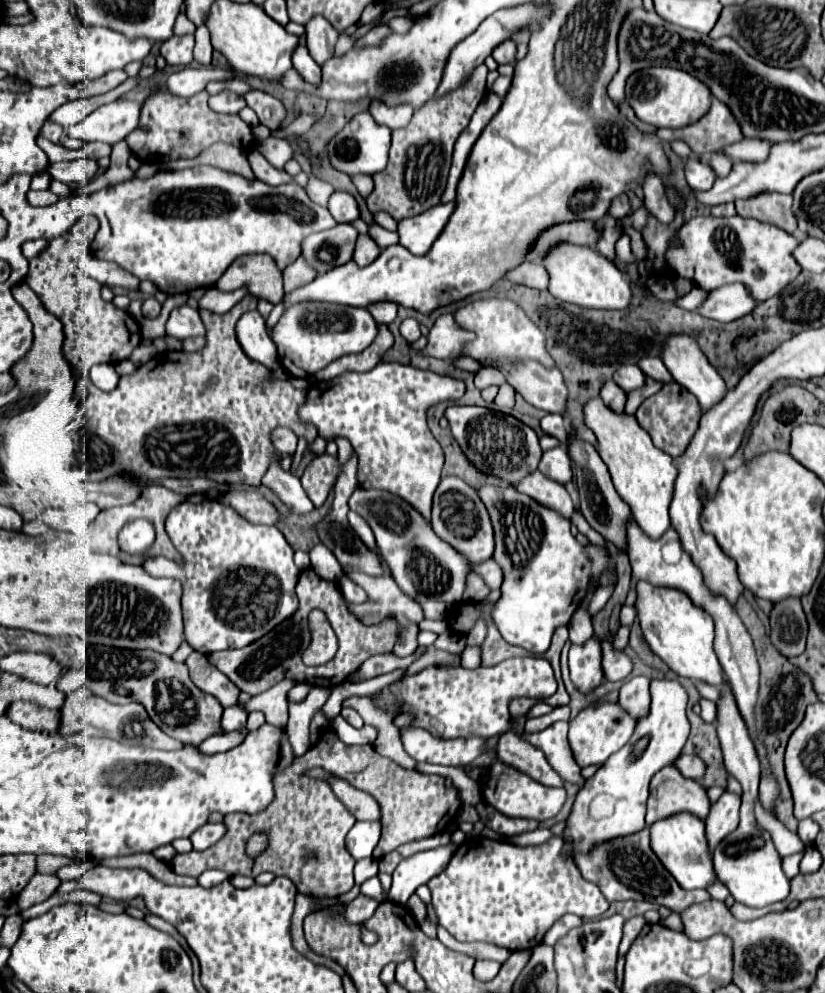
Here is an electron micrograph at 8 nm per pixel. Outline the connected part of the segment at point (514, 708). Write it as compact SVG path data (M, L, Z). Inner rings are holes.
M516 698L510 702L510 716L516 718L516 716L526 716L528 708L536 704L536 700L530 700L530 698Z

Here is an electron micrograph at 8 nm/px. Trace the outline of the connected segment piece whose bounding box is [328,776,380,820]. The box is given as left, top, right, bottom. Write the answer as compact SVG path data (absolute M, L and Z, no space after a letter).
M328 778L334 794L348 806L348 810L356 816L356 820L380 820L380 806L378 802L366 794L366 792L360 792L360 790L346 790L346 784L344 780L340 778Z

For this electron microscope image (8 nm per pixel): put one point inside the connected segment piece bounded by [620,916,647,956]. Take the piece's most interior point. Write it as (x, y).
(632, 928)

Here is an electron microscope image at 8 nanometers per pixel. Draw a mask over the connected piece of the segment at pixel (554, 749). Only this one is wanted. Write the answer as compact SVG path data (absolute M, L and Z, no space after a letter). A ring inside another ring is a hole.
M560 722L560 724L552 724L542 732L536 734L524 734L524 738L528 742L532 742L536 748L540 748L548 762L552 764L552 768L566 780L578 786L584 786L584 778L580 774L580 766L576 764L576 760L572 758L572 750L568 746L566 740L568 734L568 724Z

